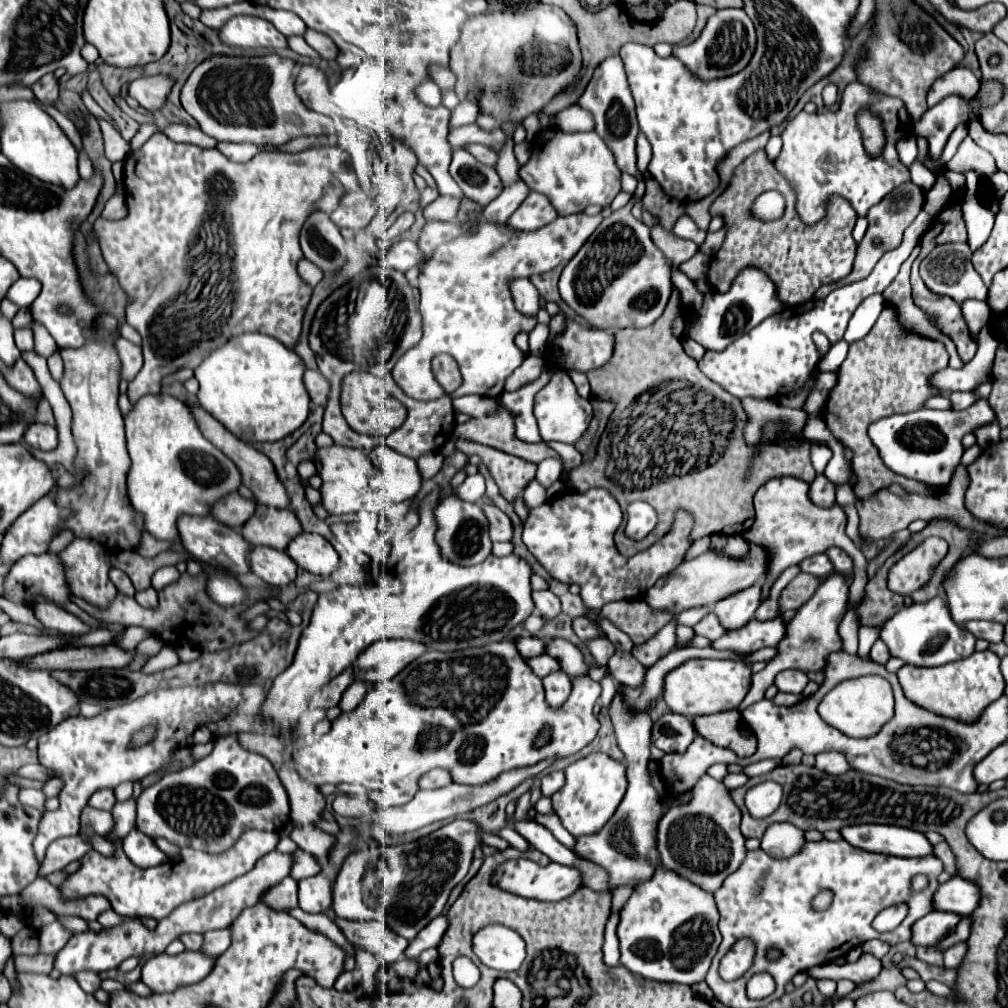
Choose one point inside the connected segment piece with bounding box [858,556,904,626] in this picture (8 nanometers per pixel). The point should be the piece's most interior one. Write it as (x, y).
(880, 604)

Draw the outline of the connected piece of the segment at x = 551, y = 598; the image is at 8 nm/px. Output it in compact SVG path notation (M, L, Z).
M550 590L532 592L532 598L534 598L534 604L536 604L536 610L540 612L540 616L544 620L552 620L560 614L560 600Z

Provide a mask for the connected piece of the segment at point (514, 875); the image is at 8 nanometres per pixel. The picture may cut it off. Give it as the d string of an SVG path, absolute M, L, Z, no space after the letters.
M532 860L506 862L496 870L494 882L520 896L540 900L560 900L582 886L582 878L576 868L568 868L558 862L550 862L540 868Z

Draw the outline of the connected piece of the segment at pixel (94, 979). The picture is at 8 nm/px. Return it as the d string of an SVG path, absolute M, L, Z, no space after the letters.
M84 972L84 974L78 974L76 980L78 980L78 984L80 984L88 994L94 994L94 992L100 988L100 984L102 984L102 980L100 980L100 976L98 976L96 972Z

